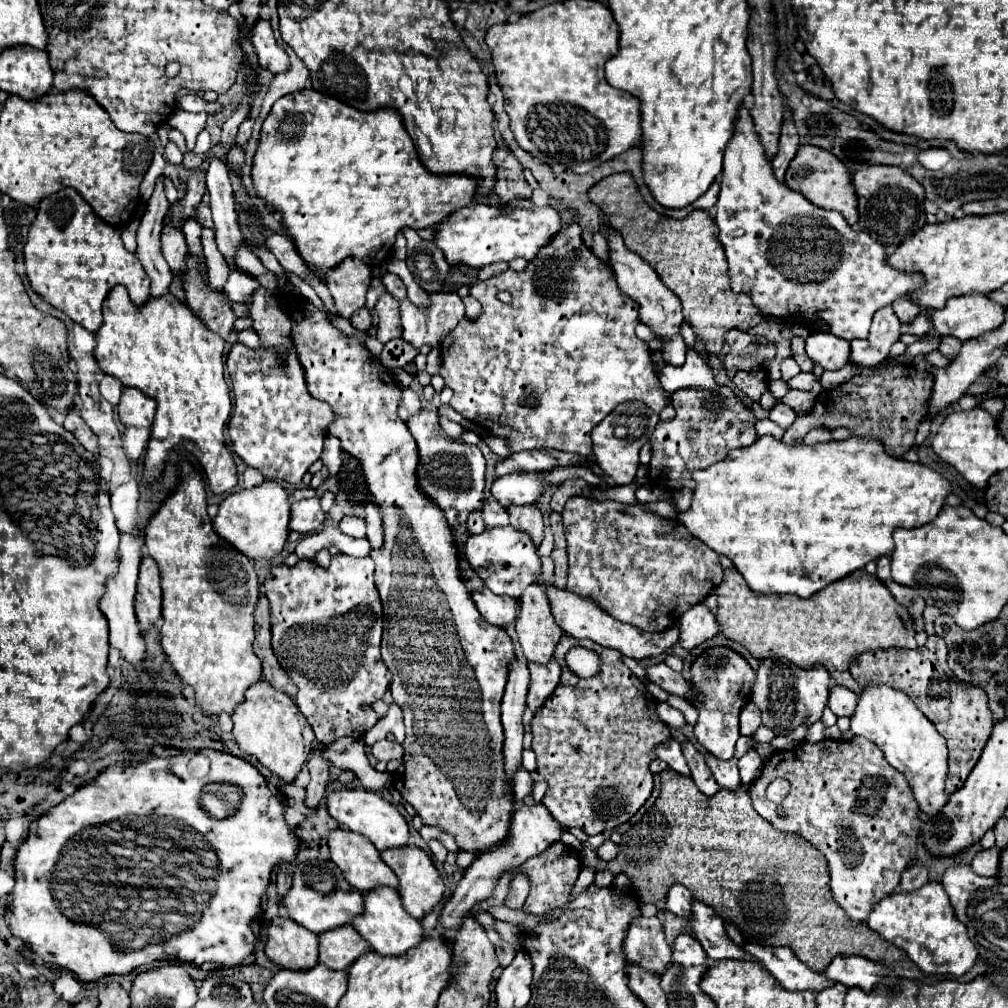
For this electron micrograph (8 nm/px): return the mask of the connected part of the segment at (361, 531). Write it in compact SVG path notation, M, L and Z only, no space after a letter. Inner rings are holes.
M348 515L340 521L338 529L346 535L352 535L352 537L366 537L366 521L362 517L354 517L354 515Z

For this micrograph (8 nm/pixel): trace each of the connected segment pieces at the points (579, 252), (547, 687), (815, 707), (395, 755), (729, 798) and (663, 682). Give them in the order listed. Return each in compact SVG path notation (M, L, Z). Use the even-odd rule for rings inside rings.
M576 221L540 247L524 271L518 273L508 269L486 281L476 281L470 295L480 301L482 313L476 319L464 317L464 321L460 321L442 341L440 375L454 391L450 407L464 419L488 427L494 435L508 437L514 453L550 447L560 451L580 451L580 455L588 457L592 455L592 427L616 405L636 399L644 401L656 413L664 409L668 393L662 389L654 371L648 343L638 339L634 331L640 325L640 307L636 301L620 293L610 265L586 247L582 229ZM500 291L512 295L510 303L498 299Z
M552 659L546 665L540 663L528 663L530 669L530 689L528 689L528 707L534 711L540 705L544 705L544 701L550 697L552 689L556 689L560 675L562 675L562 667L558 665L556 659Z
M768 657L760 661L758 677L752 687L752 701L762 711L762 725L770 727L776 735L786 735L800 723L812 725L822 717L822 711L828 703L830 687L832 687L832 677L824 669L824 665L802 669L788 659Z
M382 739L382 741L376 741L372 745L372 755L378 759L378 761L392 761L392 759L402 759L404 755L404 747L396 741L390 741L390 739Z
M664 769L660 773L660 795L656 803L622 835L618 857L608 863L598 861L598 871L602 869L626 873L642 903L656 903L664 899L668 885L684 883L694 899L702 899L716 911L718 917L740 929L746 943L770 947L786 945L814 971L822 971L836 955L862 955L894 969L898 977L918 979L924 983L938 979L936 975L924 975L904 949L880 937L866 923L850 921L846 917L844 909L840 909L840 905L832 899L826 857L802 835L782 833L774 829L772 823L764 821L754 811L748 785L740 785L736 791L720 789L716 795L708 797L698 791L690 777L680 775L674 769Z
M656 663L656 665L646 667L646 681L660 685L664 691L668 691L672 695L680 695L680 697L686 697L692 703L696 703L696 695L692 693L692 687L686 683L686 679L680 673L672 671L664 663Z

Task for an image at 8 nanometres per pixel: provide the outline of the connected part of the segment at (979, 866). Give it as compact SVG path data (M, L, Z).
M990 847L990 849L982 849L976 853L974 861L972 861L972 869L978 875L986 875L986 877L994 877L996 867L998 867L998 859L1000 859L1000 847Z

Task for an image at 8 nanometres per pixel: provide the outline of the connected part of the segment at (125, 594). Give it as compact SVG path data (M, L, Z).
M122 535L120 541L120 569L116 573L114 579L108 581L106 585L106 593L100 601L100 611L104 613L104 617L108 619L110 625L110 645L114 649L120 651L122 659L128 661L130 665L138 665L144 661L146 657L146 643L144 637L138 629L138 621L134 615L134 593L136 593L136 579L138 579L138 565L140 565L140 547L142 547L142 537L130 537L130 535Z

